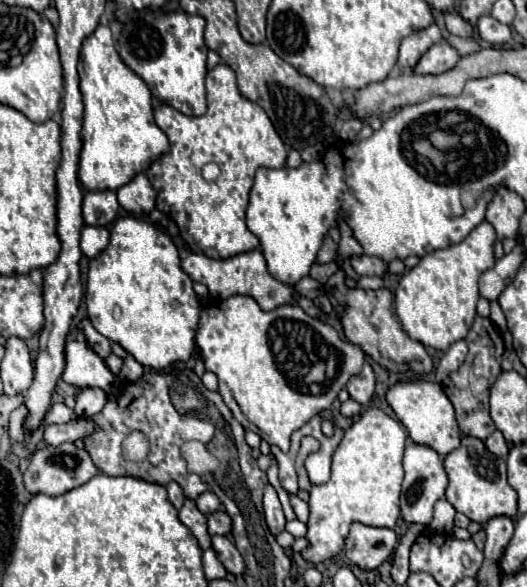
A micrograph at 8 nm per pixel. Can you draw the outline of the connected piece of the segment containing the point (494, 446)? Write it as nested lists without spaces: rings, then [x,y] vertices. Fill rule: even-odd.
[[[495,430],[487,440],[485,440],[485,444],[487,444],[487,450],[489,452],[493,452],[495,456],[507,456],[507,442],[505,442],[505,438],[503,438],[503,434],[499,432],[499,430]]]

